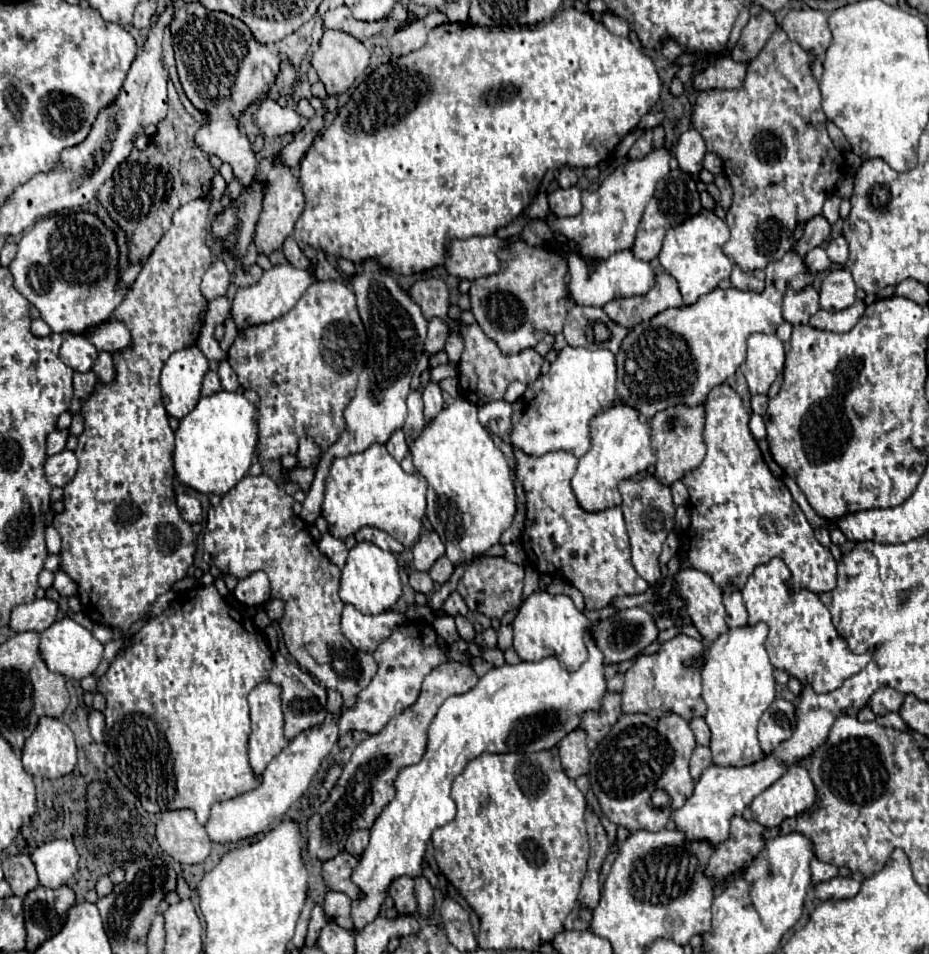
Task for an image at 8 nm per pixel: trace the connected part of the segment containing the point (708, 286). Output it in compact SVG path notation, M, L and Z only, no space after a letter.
M701 210L697 216L685 220L683 224L667 232L659 254L659 262L679 282L685 304L697 302L703 294L715 290L721 280L729 278L733 264L723 254L723 246L727 240L729 240L727 224L709 210Z

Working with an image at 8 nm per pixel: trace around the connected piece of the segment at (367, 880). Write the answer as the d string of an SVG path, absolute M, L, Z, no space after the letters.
M587 638L589 658L577 672L561 670L559 662L555 658L545 658L539 662L519 662L517 666L505 664L501 668L491 668L475 688L471 688L465 694L449 696L443 706L439 708L435 720L429 726L429 742L427 752L423 760L415 766L409 766L405 770L399 770L395 786L395 798L387 804L387 808L381 812L381 816L375 820L371 828L369 846L359 858L359 866L353 870L353 884L361 890L361 898L351 904L351 918L355 924L355 930L363 930L369 922L379 918L383 902L389 898L389 886L399 876L411 876L417 878L422 875L423 854L427 848L427 842L431 840L433 830L449 824L455 818L455 802L449 796L451 784L465 766L481 756L483 752L539 752L553 748L563 736L567 736L571 730L577 728L579 718L587 710L597 710L601 704L601 698L605 694L607 680L603 678L603 654L595 646L591 638Z

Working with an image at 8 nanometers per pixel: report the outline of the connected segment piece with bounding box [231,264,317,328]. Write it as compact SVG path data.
M291 264L273 266L271 270L263 272L263 276L257 280L257 284L237 290L237 296L235 296L233 306L231 306L231 314L233 314L235 324L239 328L245 328L245 324L255 326L255 324L277 320L279 316L283 316L285 312L289 312L297 304L297 300L305 294L305 290L313 282L317 282L317 278L309 270L301 270L301 268L295 268Z

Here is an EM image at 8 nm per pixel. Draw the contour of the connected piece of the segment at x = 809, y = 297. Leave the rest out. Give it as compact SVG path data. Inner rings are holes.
M809 284L801 290L793 290L787 286L785 298L783 298L783 318L789 324L805 324L811 314L819 310L819 294Z

